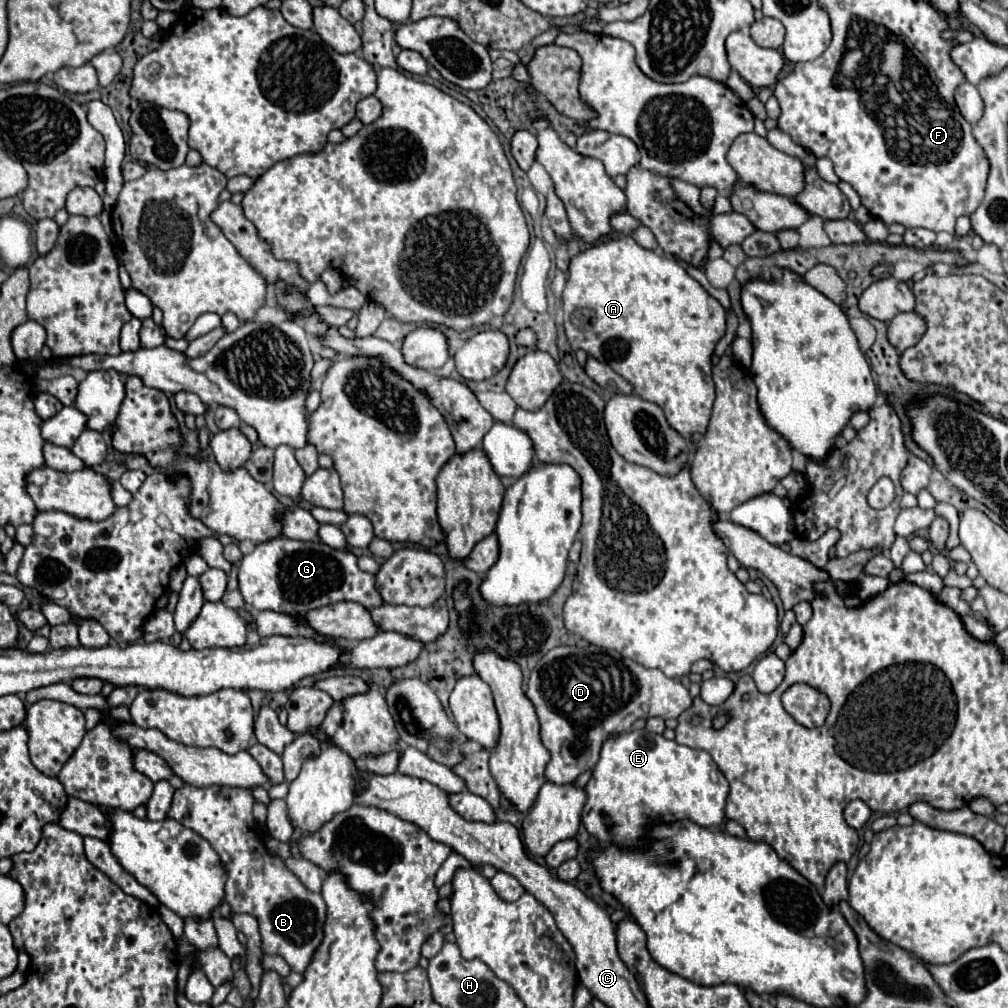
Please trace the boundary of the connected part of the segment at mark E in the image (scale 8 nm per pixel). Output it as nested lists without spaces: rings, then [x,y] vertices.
[[[646,729],[628,731],[604,743],[600,761],[586,783],[588,801],[582,823],[602,847],[612,843],[626,851],[644,849],[650,845],[648,833],[656,823],[690,819],[700,827],[718,827],[724,821],[728,791],[726,777],[706,751],[678,745]]]

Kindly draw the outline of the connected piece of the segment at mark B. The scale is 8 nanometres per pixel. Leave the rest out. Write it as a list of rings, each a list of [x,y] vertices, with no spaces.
[[[184,785],[176,789],[168,817],[202,835],[222,857],[228,875],[224,899],[234,913],[248,913],[258,919],[262,951],[268,955],[280,955],[292,971],[302,973],[308,967],[308,961],[312,961],[312,949],[320,945],[326,917],[324,899],[318,893],[308,891],[280,858],[268,852],[256,836],[252,805],[254,795],[248,789]]]

